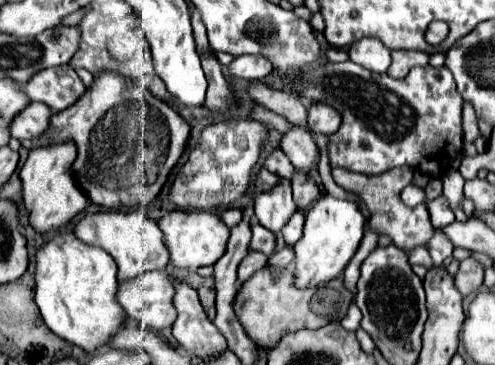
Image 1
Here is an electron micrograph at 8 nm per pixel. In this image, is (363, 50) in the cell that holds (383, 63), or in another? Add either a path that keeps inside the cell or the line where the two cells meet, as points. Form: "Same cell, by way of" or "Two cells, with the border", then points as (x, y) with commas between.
Same cell, by way of (362, 53)

